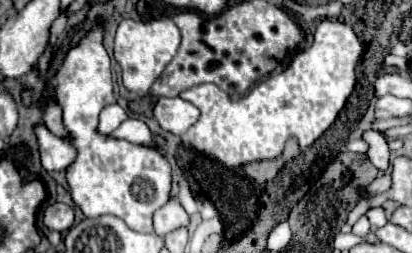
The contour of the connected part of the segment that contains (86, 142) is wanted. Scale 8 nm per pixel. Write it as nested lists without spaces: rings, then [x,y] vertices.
[[[99,16],[93,24],[93,28],[75,44],[69,48],[69,52],[63,58],[63,64],[59,66],[55,74],[55,100],[63,110],[63,126],[67,130],[67,142],[77,150],[75,162],[67,168],[65,178],[71,188],[73,202],[81,208],[81,212],[87,218],[97,218],[103,214],[113,214],[121,218],[129,228],[137,232],[153,232],[153,212],[161,208],[171,194],[171,164],[165,156],[167,142],[163,136],[153,134],[155,146],[141,146],[131,144],[127,140],[119,140],[107,134],[99,134],[99,112],[115,104],[115,92],[113,92],[113,76],[111,76],[111,60],[103,46],[103,18]]]

